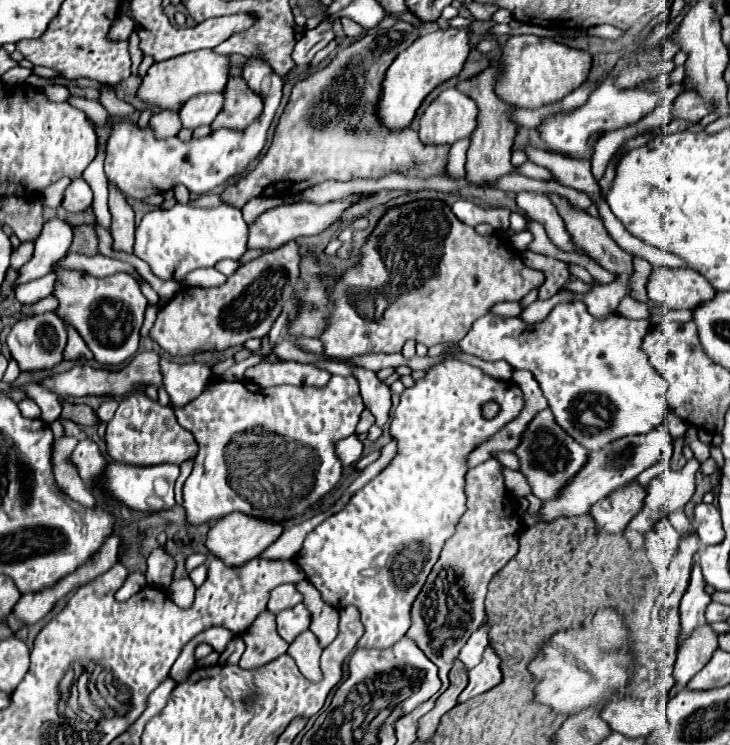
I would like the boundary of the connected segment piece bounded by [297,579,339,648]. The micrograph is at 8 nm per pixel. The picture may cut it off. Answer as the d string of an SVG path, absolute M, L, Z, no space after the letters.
M308 580L297 584L297 590L303 594L303 602L311 612L311 632L319 638L321 646L329 646L335 640L337 624L339 624L339 610L331 608L327 602L321 600L319 590Z

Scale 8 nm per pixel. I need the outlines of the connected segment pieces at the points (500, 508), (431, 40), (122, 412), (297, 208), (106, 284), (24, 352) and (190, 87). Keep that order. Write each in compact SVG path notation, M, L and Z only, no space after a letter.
M493 458L493 460L487 460L487 462L471 468L467 474L467 512L461 516L455 534L445 542L437 564L433 566L423 590L419 592L419 598L415 598L415 602L411 606L411 628L407 630L407 636L439 668L441 690L445 690L449 686L447 674L449 674L459 650L469 640L469 636L483 624L483 620L485 620L483 600L487 594L487 584L517 554L517 548L519 548L517 540L519 540L521 530L523 530L523 524L519 524L519 514L515 510L515 498L505 488L501 462Z
M447 28L447 30L435 30L431 34L423 34L419 40L415 40L407 50L403 50L395 62L389 66L387 76L383 80L383 94L379 100L377 116L383 126L389 130L401 130L411 124L411 120L417 114L417 108L425 100L425 96L439 86L441 82L455 78L469 56L469 32Z
M145 392L127 394L107 424L107 454L111 460L133 464L133 466L153 466L153 464L183 464L197 456L197 442L193 434L179 426L171 408L161 406L151 400Z
M349 194L341 200L333 200L327 204L283 204L277 206L273 210L263 212L251 226L249 226L249 248L279 248L283 244L287 244L289 240L297 240L301 236L317 236L321 232L325 232L327 228L331 228L335 222L341 220L343 212L347 208L351 208L353 204L357 204L361 198L371 196L371 194Z
M57 270L57 278L57 314L63 316L81 334L89 350L95 354L95 360L105 366L117 366L127 358L133 358L139 344L139 328L147 308L147 298L141 294L139 284L129 274L93 278L83 272Z
M55 312L37 314L33 318L23 318L11 328L11 332L7 336L7 346L11 350L11 358L19 364L21 372L49 370L49 368L57 366L63 360L65 342L67 342L67 328L55 316Z
M203 48L153 64L147 76L143 78L143 84L139 88L139 98L145 100L149 106L161 110L179 110L189 98L197 94L223 92L227 78L229 78L229 56L217 54L213 48Z

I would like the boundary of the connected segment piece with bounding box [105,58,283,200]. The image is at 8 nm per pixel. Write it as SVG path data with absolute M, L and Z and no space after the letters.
M249 58L243 68L243 78L263 98L263 112L255 120L255 124L247 126L245 130L237 132L211 132L205 138L191 138L189 142L179 140L177 136L159 140L155 138L151 126L139 128L129 120L113 122L107 144L105 144L105 176L113 182L123 194L131 198L145 198L149 194L161 194L175 184L185 184L193 194L205 194L215 186L221 186L231 176L241 174L263 150L267 140L267 130L275 116L275 110L281 102L281 88L283 80L277 76L267 62Z

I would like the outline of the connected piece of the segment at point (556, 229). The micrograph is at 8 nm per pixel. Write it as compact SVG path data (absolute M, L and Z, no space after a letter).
M519 192L517 194L517 208L527 214L529 218L541 222L549 234L549 238L565 252L575 252L575 244L565 230L563 220L559 218L559 212L555 204L549 200L547 194L541 192Z

